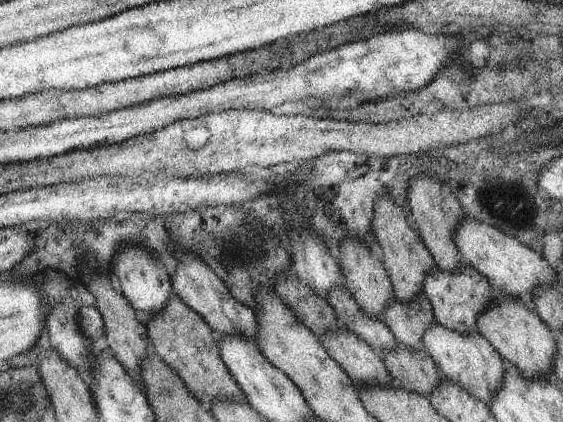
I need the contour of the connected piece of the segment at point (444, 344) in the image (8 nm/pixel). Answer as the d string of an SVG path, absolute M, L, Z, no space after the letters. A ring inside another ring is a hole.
M436 322L426 329L423 341L426 353L432 356L442 376L459 383L471 396L489 405L493 393L501 388L507 364L480 332L461 334Z

